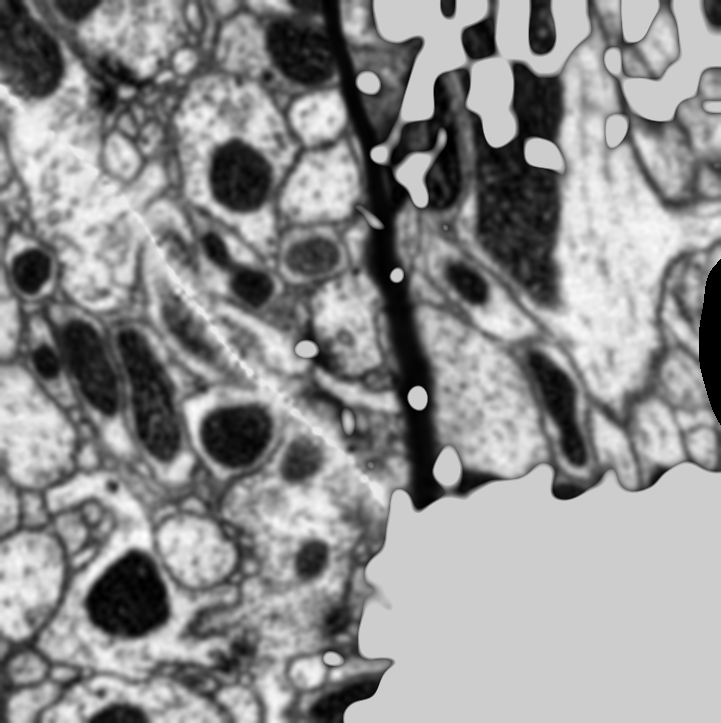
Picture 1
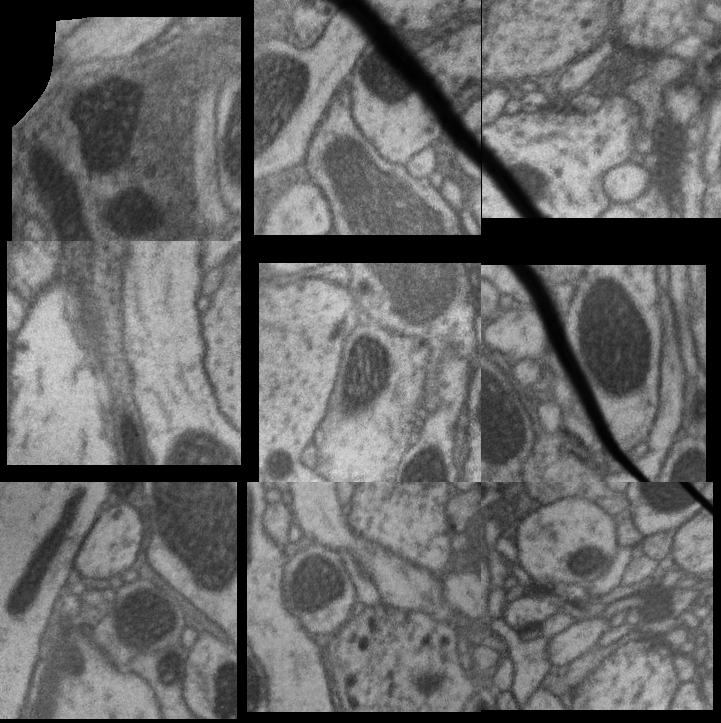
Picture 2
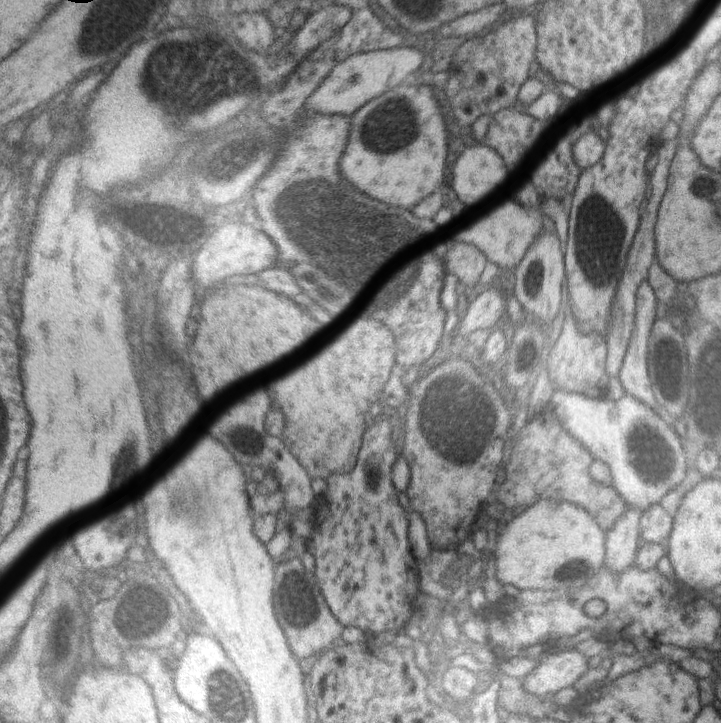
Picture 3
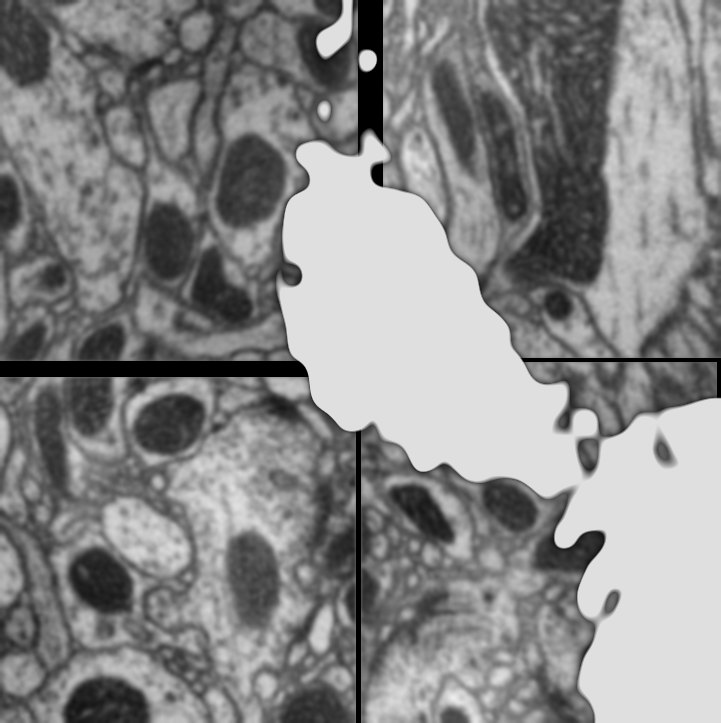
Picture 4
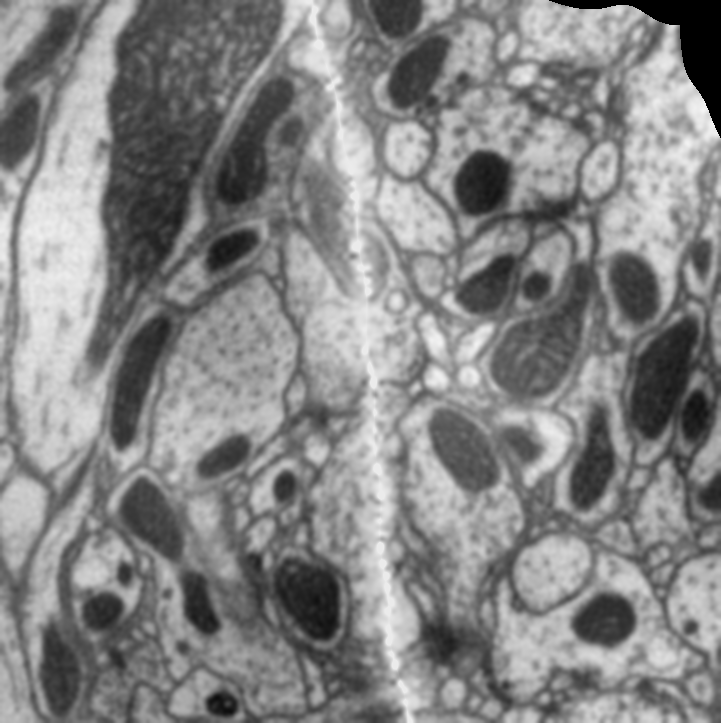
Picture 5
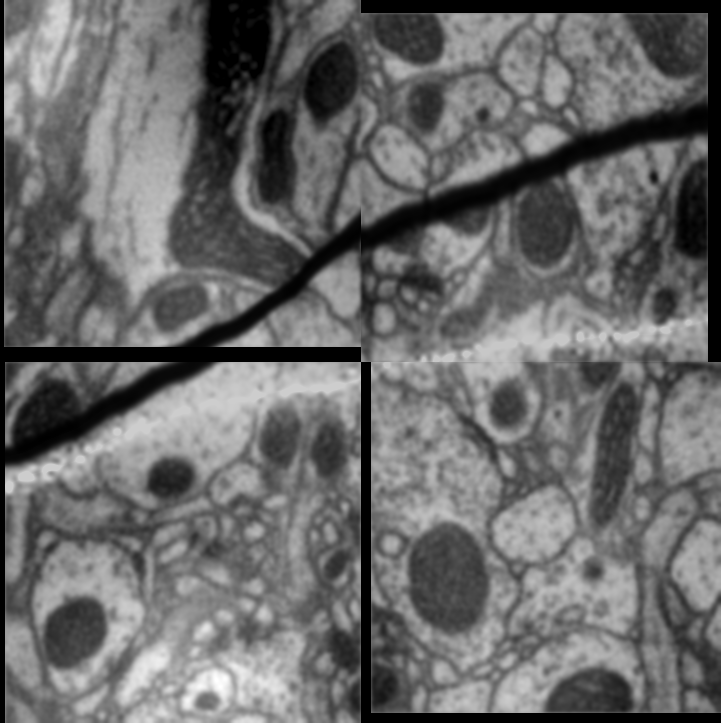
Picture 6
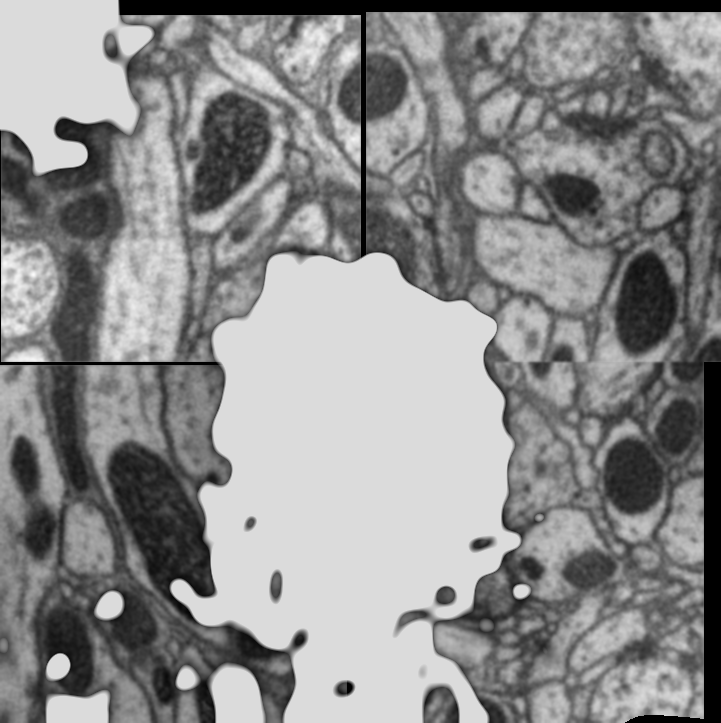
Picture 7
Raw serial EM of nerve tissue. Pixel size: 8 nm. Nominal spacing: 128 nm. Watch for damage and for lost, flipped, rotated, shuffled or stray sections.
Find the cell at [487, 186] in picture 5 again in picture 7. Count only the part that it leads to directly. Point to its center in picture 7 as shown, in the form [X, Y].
[590, 174]

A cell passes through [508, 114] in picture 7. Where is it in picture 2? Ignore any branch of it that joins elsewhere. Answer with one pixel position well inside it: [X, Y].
[475, 120]

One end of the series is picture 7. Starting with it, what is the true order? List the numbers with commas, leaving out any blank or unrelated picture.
7, 2, 3, 5, 1, 4, 6

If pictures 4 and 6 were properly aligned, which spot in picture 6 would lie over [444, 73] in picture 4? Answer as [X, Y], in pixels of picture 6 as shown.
[334, 81]

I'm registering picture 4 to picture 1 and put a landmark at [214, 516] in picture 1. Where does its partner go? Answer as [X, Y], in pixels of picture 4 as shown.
[151, 505]

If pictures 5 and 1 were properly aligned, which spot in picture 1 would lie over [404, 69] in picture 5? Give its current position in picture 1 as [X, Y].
[309, 41]

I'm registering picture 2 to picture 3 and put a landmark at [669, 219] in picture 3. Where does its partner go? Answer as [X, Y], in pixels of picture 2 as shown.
[695, 311]

